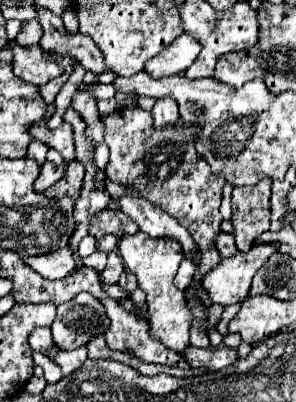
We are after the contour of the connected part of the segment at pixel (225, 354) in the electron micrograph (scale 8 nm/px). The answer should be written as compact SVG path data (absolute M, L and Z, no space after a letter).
M225 345L215 347L205 347L205 349L195 349L195 347L187 347L183 351L183 355L187 357L187 361L197 369L197 367L205 367L209 371L221 371L225 367L229 367L235 359L237 359L237 349L229 349Z

